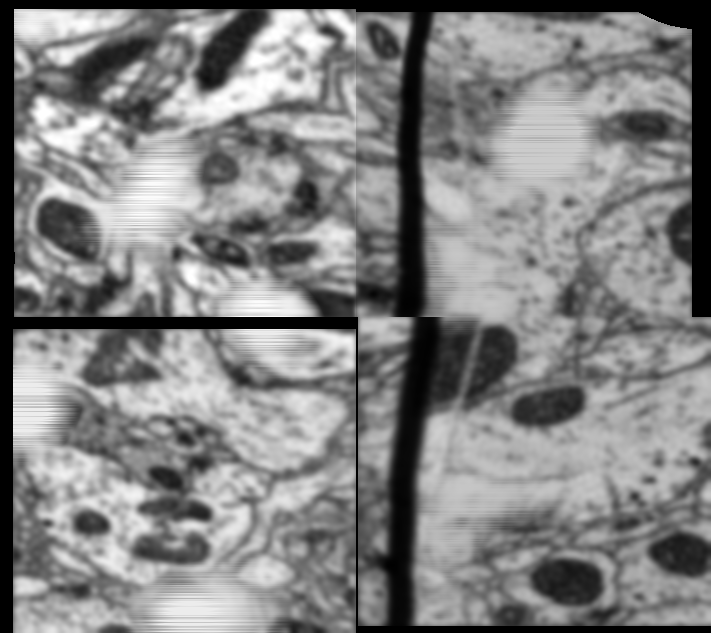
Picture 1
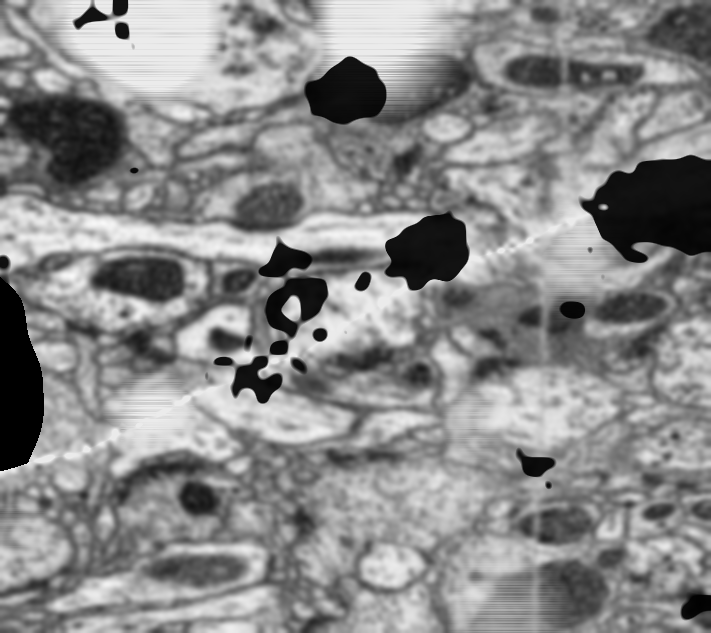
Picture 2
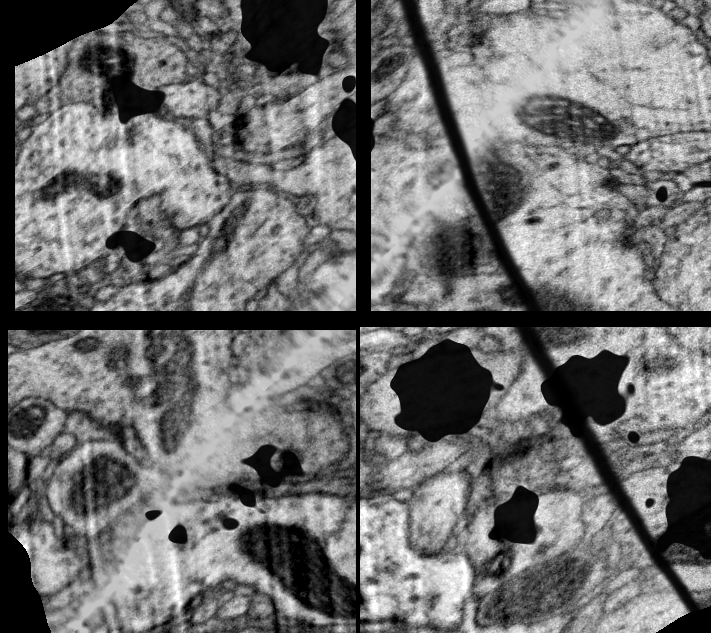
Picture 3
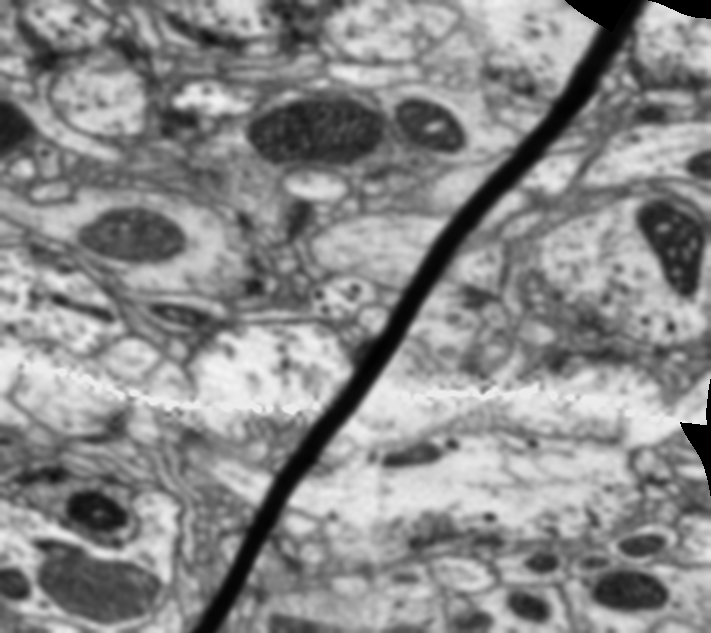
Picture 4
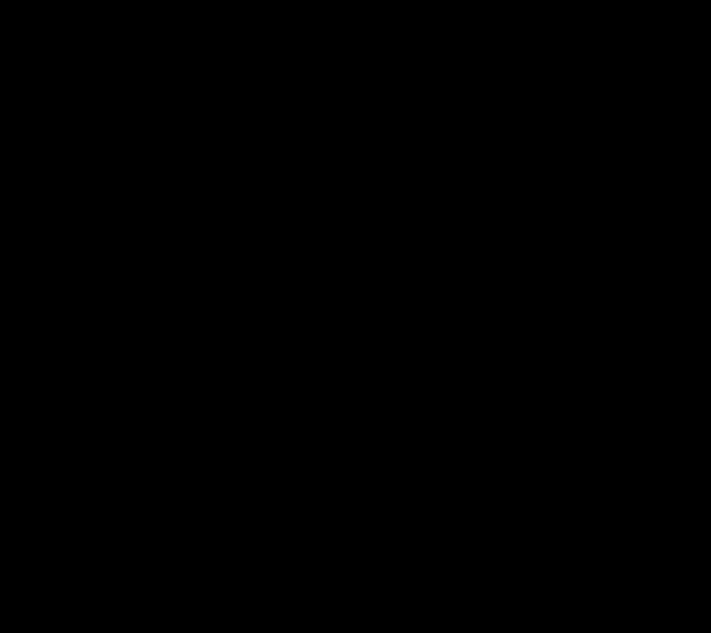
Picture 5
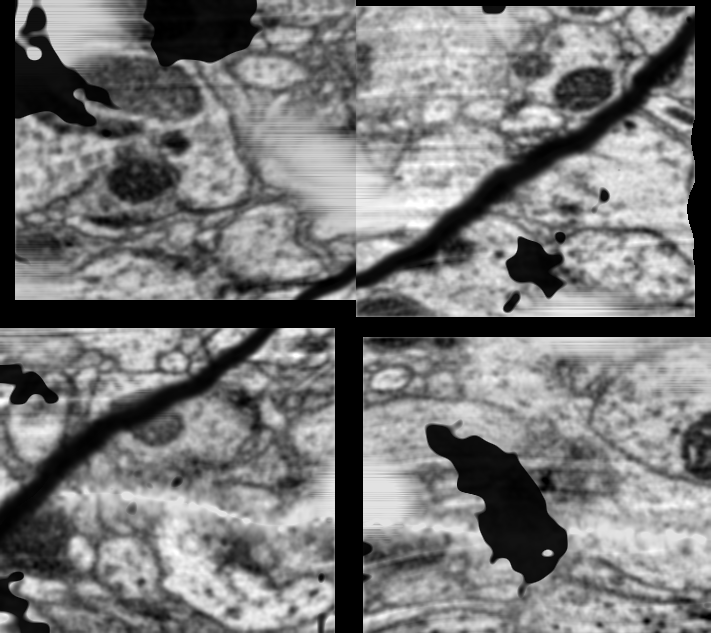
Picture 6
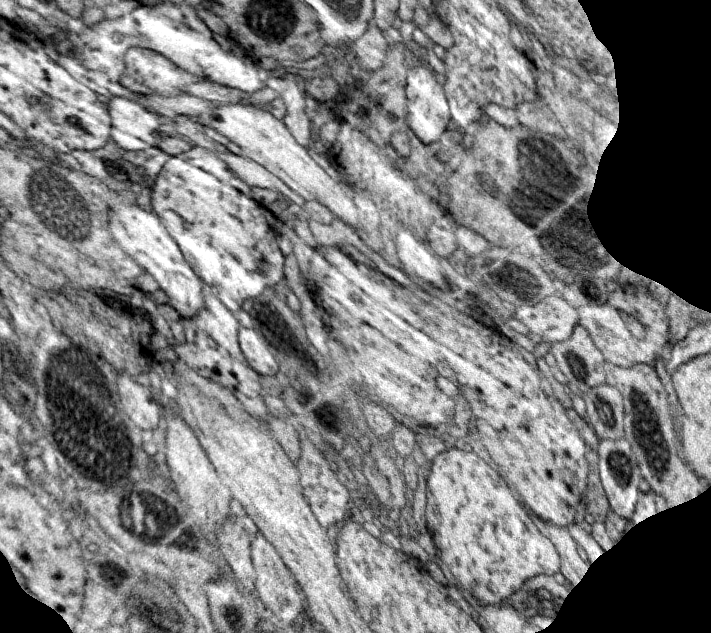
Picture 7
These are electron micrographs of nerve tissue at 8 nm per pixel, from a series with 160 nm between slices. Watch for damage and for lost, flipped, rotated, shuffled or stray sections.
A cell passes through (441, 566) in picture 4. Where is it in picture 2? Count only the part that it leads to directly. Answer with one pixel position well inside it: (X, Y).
(613, 526)

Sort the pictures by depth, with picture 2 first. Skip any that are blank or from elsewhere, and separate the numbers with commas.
2, 7, 4, 6, 1, 3

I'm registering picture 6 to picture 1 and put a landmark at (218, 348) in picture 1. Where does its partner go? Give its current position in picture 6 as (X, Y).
(193, 339)

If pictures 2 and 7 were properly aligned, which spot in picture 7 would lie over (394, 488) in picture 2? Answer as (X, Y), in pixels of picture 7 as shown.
(367, 169)

